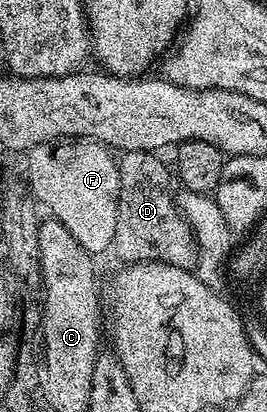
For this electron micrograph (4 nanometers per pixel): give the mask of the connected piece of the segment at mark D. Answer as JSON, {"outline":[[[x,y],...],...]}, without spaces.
{"outline":[[[130,151],[124,153],[119,158],[120,168],[120,215],[117,219],[117,233],[114,235],[111,248],[116,251],[117,255],[124,260],[124,263],[139,263],[141,261],[157,261],[158,263],[166,263],[167,265],[173,265],[179,269],[186,269],[189,271],[195,270],[196,267],[196,240],[194,235],[190,231],[190,227],[184,222],[184,214],[180,212],[178,208],[177,198],[174,196],[174,189],[172,193],[172,181],[174,182],[173,174],[168,174],[168,169],[159,161],[157,154],[152,151]]]}

